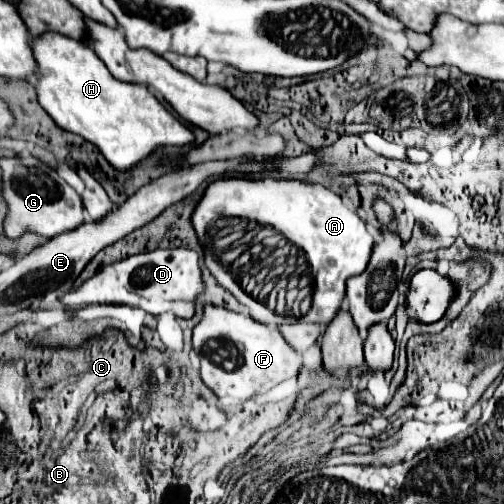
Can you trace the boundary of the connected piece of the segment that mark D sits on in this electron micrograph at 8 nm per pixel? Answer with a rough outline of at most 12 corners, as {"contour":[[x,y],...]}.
{"contour":[[187,248],[105,266],[63,304],[195,316],[205,282]]}

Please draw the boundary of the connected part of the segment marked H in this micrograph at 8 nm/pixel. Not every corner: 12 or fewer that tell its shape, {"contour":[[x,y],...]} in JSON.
{"contour":[[33,38],[39,104],[115,170],[195,134],[83,40]]}

